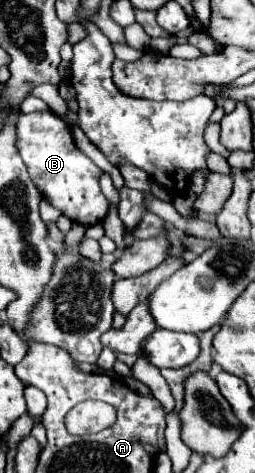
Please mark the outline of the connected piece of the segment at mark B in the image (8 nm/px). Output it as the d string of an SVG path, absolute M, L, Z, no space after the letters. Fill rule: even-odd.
M36 111L28 115L20 115L18 119L18 151L24 159L28 173L44 199L62 211L68 219L82 223L82 225L94 225L100 223L108 211L108 199L104 197L98 177L100 167L92 163L90 157L86 157L74 143L72 129L66 121L62 121L58 115L50 111Z

